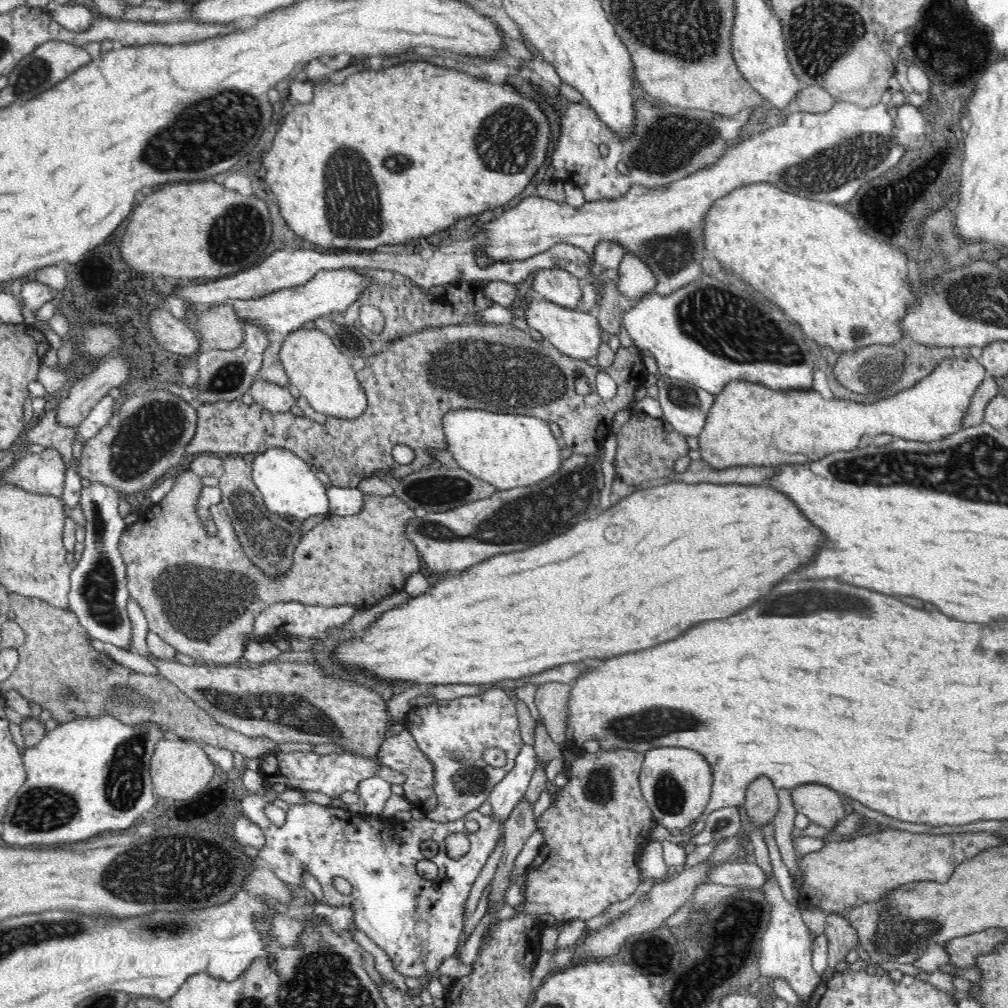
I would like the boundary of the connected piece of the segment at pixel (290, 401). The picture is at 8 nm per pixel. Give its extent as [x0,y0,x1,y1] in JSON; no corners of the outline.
[250,378,300,414]

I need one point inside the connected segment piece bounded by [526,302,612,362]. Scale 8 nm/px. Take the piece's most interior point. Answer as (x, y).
(579, 335)

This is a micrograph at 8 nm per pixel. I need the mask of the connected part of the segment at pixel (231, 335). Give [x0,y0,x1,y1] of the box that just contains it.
[196,304,246,350]

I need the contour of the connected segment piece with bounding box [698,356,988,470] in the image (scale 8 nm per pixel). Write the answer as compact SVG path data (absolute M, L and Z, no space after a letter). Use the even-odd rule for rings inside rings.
M968 356L964 360L948 358L942 360L932 372L934 376L922 380L920 384L912 386L910 390L900 392L898 396L884 398L882 404L856 404L856 402L844 402L840 398L822 396L816 390L788 390L778 392L768 386L750 384L750 382L728 382L724 390L716 396L714 408L710 408L708 418L704 422L704 428L700 432L700 454L702 460L714 466L716 470L728 470L738 466L792 466L792 464L806 464L804 460L820 460L834 452L854 452L860 448L860 442L868 436L876 438L880 434L890 434L900 440L910 442L936 442L946 436L956 434L962 428L962 420L970 410L972 398L976 396L976 390L982 386L986 374L986 366Z

